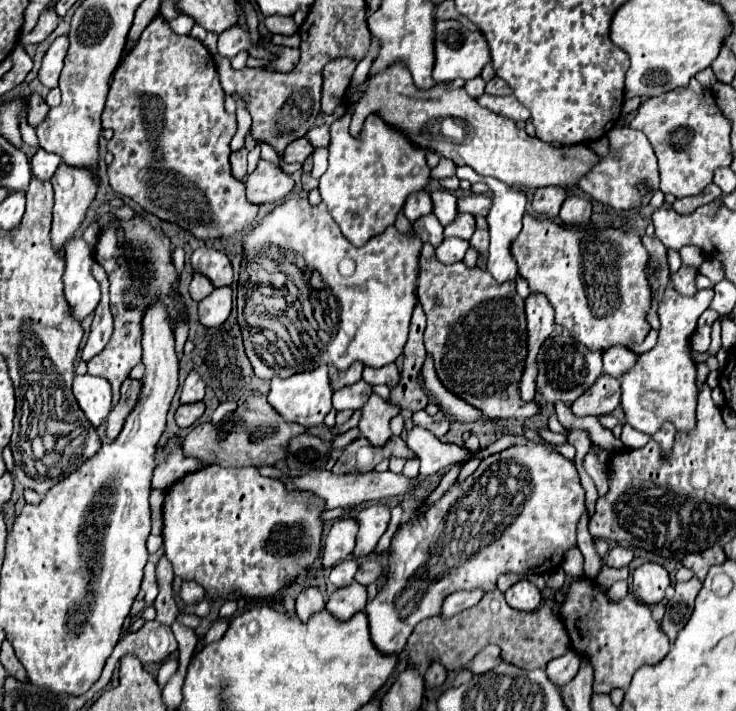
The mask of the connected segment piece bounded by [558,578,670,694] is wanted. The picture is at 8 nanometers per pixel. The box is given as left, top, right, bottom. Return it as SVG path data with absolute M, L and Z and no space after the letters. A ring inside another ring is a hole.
M578 578L570 582L566 600L558 612L570 636L570 646L584 654L594 668L592 690L596 694L610 694L614 688L628 688L634 672L644 664L658 664L670 650L670 642L652 618L648 604L632 594L612 600L602 586L592 578Z

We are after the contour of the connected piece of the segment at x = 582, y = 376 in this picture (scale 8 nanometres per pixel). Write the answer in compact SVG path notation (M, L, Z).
M562 332L560 336L552 336L542 344L542 348L538 352L538 368L540 368L538 380L536 380L538 392L550 404L562 400L564 404L570 406L602 374L602 354L590 352L588 348L584 348L584 344L576 342L568 332Z

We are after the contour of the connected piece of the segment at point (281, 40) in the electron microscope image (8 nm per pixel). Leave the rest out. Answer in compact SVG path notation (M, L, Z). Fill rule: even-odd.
M292 34L292 36L272 36L272 44L288 46L288 48L298 48L300 46L300 36L298 34Z

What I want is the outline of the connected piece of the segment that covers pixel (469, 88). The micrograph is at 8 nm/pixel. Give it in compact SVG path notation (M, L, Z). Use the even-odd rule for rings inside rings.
M474 78L474 80L468 80L464 88L472 98L480 98L480 94L484 94L484 86L486 86L486 82L482 78Z

